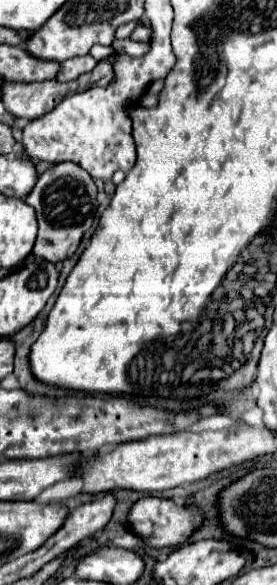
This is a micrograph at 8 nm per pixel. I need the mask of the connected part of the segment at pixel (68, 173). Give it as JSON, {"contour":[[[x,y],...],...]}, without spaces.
{"contour":[[[60,162],[40,174],[34,190],[26,198],[26,204],[36,208],[38,216],[38,238],[32,250],[34,256],[40,256],[50,262],[62,262],[70,258],[80,246],[84,232],[94,222],[98,210],[96,194],[98,190],[92,176],[88,176],[88,172],[84,172],[84,168],[80,168],[78,164]]]}

